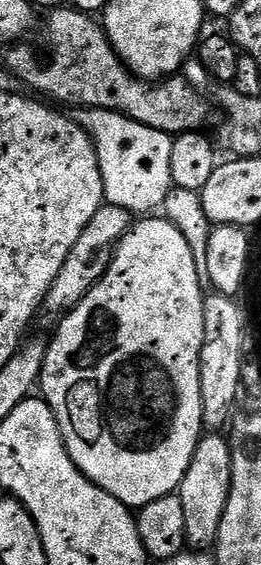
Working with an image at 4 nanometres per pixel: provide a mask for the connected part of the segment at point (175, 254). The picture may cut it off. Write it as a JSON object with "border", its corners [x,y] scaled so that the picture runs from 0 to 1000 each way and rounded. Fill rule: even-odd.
{"border":[[[548,386],[506,395],[456,423],[456,430],[441,434],[441,451],[425,455],[425,469],[410,474],[406,485],[349,508],[341,520],[326,520],[318,533],[284,549],[253,554],[222,568],[226,582],[215,584],[211,596],[192,596],[146,676],[161,706],[180,710],[180,717],[195,720],[218,740],[272,816],[310,830],[333,848],[352,850],[387,867],[433,874],[433,881],[448,881],[506,903],[540,901],[571,888],[602,888],[602,881],[632,881],[682,865],[785,765],[762,660],[770,612],[785,605],[785,549],[778,547],[785,517],[759,499],[739,446],[705,416],[636,386],[579,388],[594,386]]]}

